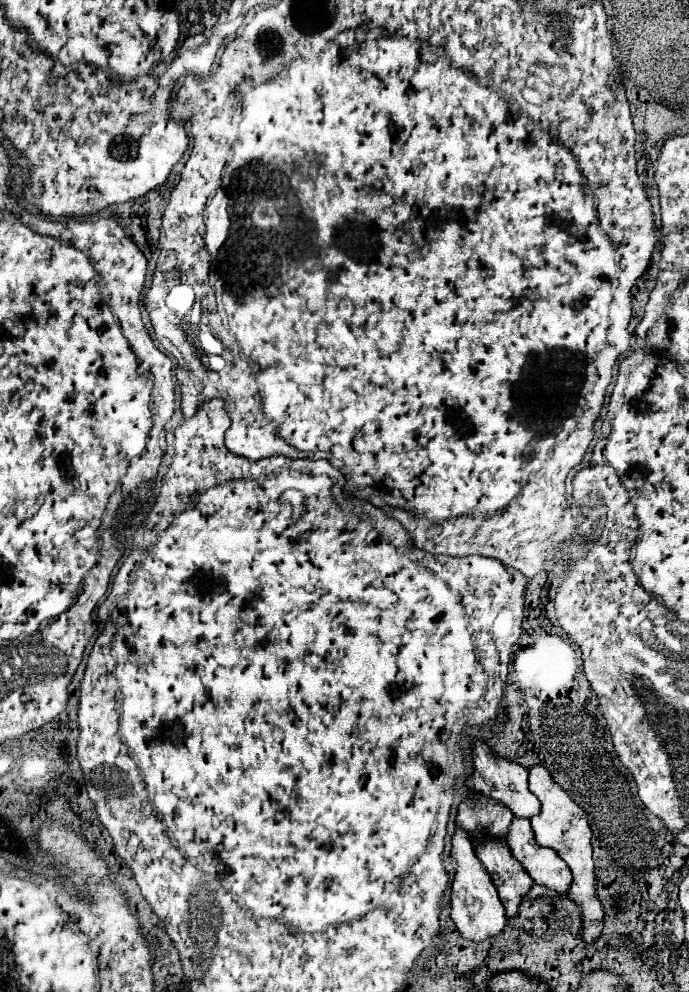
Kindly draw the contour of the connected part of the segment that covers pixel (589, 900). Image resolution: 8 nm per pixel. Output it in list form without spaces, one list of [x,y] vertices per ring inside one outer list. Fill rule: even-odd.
[[[536,764],[530,768],[530,792],[538,796],[542,808],[540,814],[532,816],[532,828],[536,834],[536,842],[540,846],[548,846],[552,850],[556,850],[556,854],[568,864],[568,868],[572,870],[572,884],[570,884],[570,898],[582,908],[582,916],[584,916],[584,926],[582,926],[582,934],[586,942],[594,942],[600,936],[602,930],[602,918],[604,918],[604,908],[600,904],[600,900],[596,898],[596,876],[594,876],[594,862],[592,862],[592,846],[590,846],[590,838],[592,838],[592,830],[588,824],[588,816],[586,812],[568,796],[568,792],[564,792],[552,778],[552,774]]]

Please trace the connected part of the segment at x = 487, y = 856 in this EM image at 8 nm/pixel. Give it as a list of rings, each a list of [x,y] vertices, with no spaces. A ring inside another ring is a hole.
[[[490,838],[482,842],[474,840],[474,850],[498,888],[500,902],[506,908],[506,918],[512,918],[518,912],[522,896],[532,888],[532,878],[522,868],[522,864],[514,860],[504,838]]]

